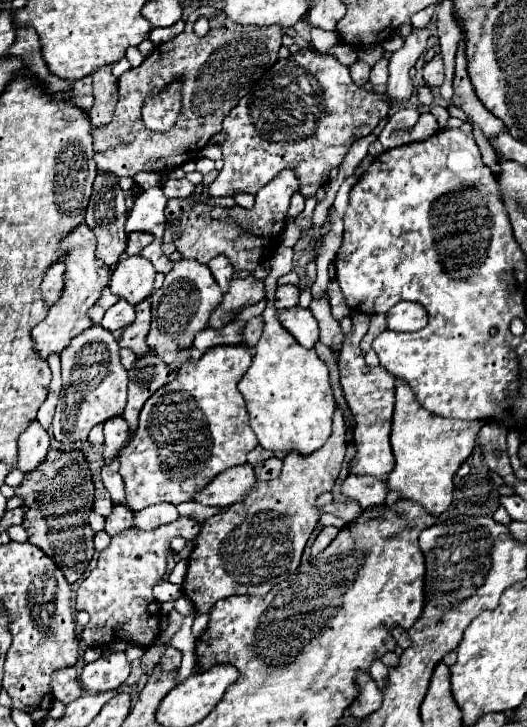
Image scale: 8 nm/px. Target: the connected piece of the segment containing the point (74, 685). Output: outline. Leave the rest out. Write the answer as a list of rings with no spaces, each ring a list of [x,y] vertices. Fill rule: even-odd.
[[[64,667],[52,673],[52,695],[62,701],[64,705],[78,699],[84,691],[80,689],[78,673],[74,667]]]

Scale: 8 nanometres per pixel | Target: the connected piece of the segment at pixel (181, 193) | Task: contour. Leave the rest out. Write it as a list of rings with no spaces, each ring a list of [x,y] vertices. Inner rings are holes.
[[[166,179],[162,183],[164,195],[170,197],[188,197],[194,191],[194,185],[188,179]]]

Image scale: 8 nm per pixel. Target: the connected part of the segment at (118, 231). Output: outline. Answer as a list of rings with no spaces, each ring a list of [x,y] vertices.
[[[98,173],[94,181],[94,189],[90,195],[90,203],[86,207],[86,225],[92,229],[92,233],[98,239],[96,245],[96,259],[104,263],[104,267],[114,267],[120,257],[126,251],[126,241],[128,233],[124,231],[124,221],[126,221],[126,199],[122,189],[118,187],[118,177],[112,177],[112,173]]]

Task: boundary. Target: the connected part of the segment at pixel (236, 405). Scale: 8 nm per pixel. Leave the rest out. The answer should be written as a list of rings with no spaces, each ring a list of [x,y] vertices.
[[[244,343],[212,347],[200,359],[186,361],[176,377],[146,401],[140,411],[138,431],[120,451],[120,475],[126,485],[126,503],[132,511],[140,511],[162,501],[174,505],[194,501],[194,495],[202,491],[218,473],[246,463],[246,455],[258,445],[258,439],[250,427],[246,403],[244,397],[240,397],[236,383],[244,375],[250,361],[252,353]]]

